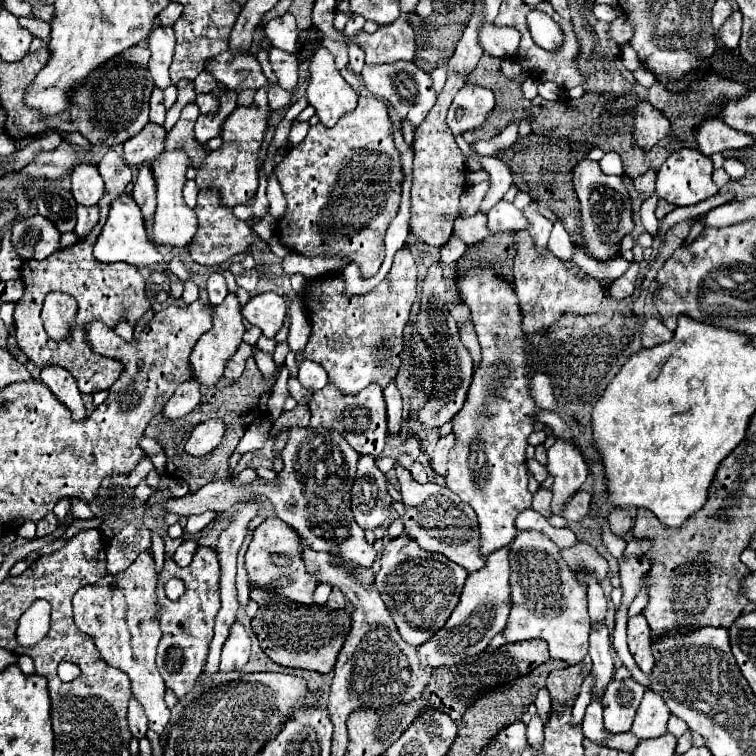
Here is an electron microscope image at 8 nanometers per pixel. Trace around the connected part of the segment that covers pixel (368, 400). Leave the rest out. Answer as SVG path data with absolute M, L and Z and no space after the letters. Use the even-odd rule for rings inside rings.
M329 381L323 389L313 393L309 401L309 411L311 411L309 427L323 425L327 429L339 431L343 439L347 439L347 443L361 455L373 455L373 457L381 455L387 435L387 413L385 413L383 389L377 383L367 385L357 395L345 395Z

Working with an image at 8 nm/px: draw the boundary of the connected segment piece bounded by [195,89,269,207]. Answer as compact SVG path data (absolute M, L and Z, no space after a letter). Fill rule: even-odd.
M259 89L255 93L255 101L249 107L237 107L225 121L223 131L221 131L223 145L217 151L211 151L207 155L207 159L203 161L203 165L197 169L197 177L195 177L197 187L209 189L211 183L221 183L221 187L217 187L217 191L219 191L225 207L235 207L235 205L249 201L257 191L257 181L259 181L257 155L261 149L261 141L265 137L267 119L269 119L267 91Z

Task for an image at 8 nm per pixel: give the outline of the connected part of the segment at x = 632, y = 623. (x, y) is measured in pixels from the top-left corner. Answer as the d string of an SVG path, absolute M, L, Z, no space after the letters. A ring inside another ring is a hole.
M643 613L635 615L629 619L629 627L627 627L627 637L629 637L629 651L635 659L635 663L639 665L639 669L643 673L651 673L653 671L653 651L651 651L651 633L649 633L649 625L647 619L643 617Z

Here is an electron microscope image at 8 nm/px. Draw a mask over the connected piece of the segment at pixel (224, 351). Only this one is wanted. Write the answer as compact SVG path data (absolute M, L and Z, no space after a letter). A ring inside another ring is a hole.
M227 293L225 301L221 305L217 305L217 307L213 307L213 327L197 339L197 343L195 343L193 351L191 351L191 367L193 367L195 379L201 385L211 387L221 379L225 363L235 353L235 349L239 347L243 333L245 333L245 325L243 325L241 305L239 305L235 293Z

